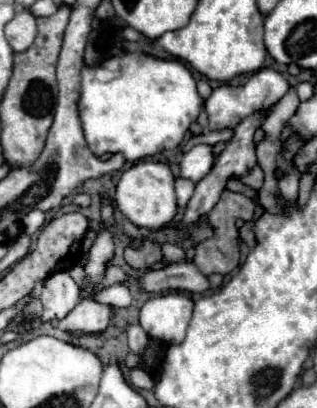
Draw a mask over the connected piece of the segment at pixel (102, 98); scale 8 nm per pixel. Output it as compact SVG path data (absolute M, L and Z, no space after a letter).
M121 53L95 67L83 65L81 71L79 119L87 145L97 157L103 153L123 153L127 161L139 161L163 149L175 149L183 141L189 125L203 111L203 105L205 101L197 91L197 81L191 69L175 59L157 59L145 53Z

